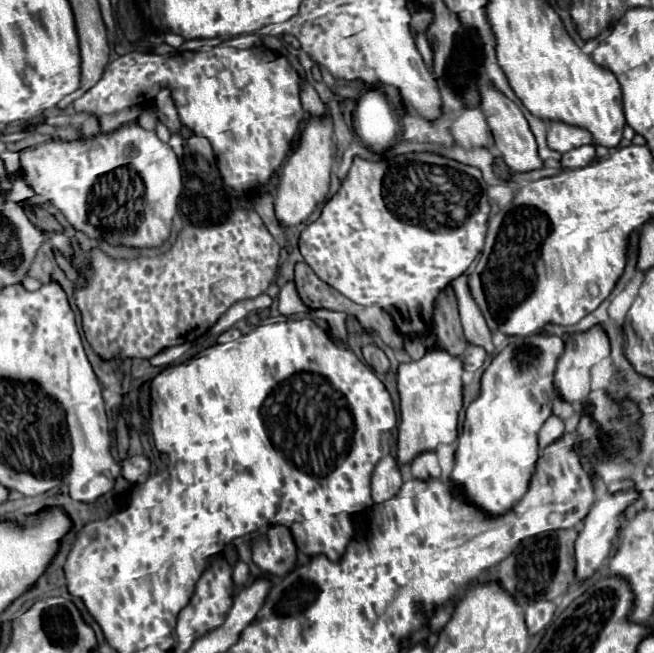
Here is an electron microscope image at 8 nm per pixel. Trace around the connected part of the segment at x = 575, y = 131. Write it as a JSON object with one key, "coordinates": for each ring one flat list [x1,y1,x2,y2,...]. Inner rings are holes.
{"coordinates":[[551,122,549,124,549,132,547,132,547,144,551,150,557,152,567,152,573,148,579,148,583,144,591,144,593,136,589,130,579,128,579,126,571,126,565,122]]}

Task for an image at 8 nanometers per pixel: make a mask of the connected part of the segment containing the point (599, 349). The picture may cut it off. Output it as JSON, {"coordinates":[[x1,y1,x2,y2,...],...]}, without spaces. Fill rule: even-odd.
{"coordinates":[[593,326,585,332,573,332,565,340,565,350,557,362,555,372,555,388,559,390,561,398,567,402,581,402,589,396,589,380,591,380,591,366,611,354,609,336,603,326]]}

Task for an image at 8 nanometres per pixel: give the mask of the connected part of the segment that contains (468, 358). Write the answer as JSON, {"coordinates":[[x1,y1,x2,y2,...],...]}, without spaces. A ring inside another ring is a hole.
{"coordinates":[[471,346,469,352,465,354,465,370,469,370,469,372,479,370,485,362,485,356,487,356,487,352,481,346]]}

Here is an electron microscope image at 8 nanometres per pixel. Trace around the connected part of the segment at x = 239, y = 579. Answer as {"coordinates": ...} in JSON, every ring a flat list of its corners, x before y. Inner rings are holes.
{"coordinates":[[237,562,235,568,233,568,233,580,237,586,245,584,247,582,247,576,249,576,249,566,245,562]]}

